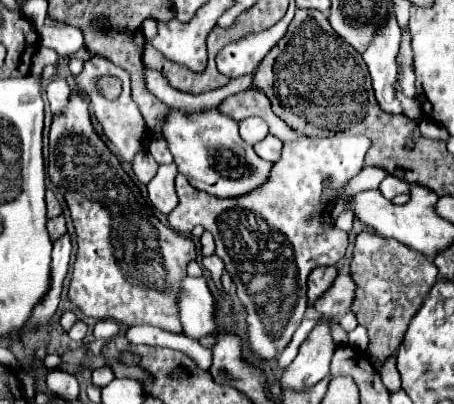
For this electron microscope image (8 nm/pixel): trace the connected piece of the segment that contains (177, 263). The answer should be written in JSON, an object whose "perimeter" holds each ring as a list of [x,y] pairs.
{"perimeter":[[[78,92],[70,96],[70,104],[62,112],[62,116],[54,116],[52,120],[48,174],[62,190],[76,228],[78,252],[68,290],[70,300],[90,318],[116,320],[124,326],[150,324],[170,330],[174,334],[182,334],[176,300],[180,292],[180,278],[186,278],[186,264],[196,258],[194,242],[174,232],[154,216],[138,186],[130,180],[130,176],[122,170],[118,158],[94,132],[88,114],[88,102]]]}

